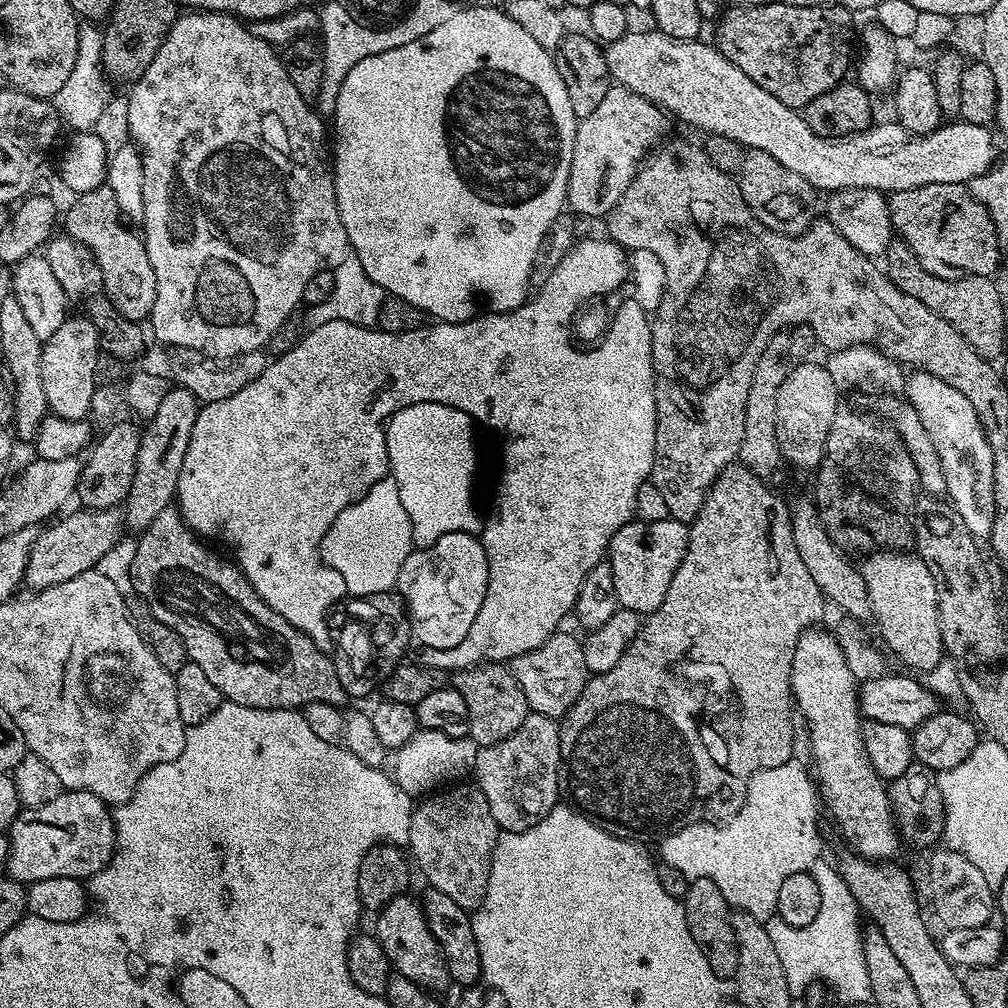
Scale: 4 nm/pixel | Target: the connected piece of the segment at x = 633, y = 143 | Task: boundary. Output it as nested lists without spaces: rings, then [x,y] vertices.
[[[609,87],[606,98],[602,98],[601,104],[591,114],[579,117],[574,134],[574,154],[570,158],[567,207],[573,208],[571,211],[577,217],[578,215],[607,217],[612,207],[620,200],[626,186],[636,176],[636,171],[644,163],[644,157],[669,135],[667,134],[668,120],[670,121],[669,113],[658,105],[651,104],[646,98],[642,98],[642,94],[629,88]]]

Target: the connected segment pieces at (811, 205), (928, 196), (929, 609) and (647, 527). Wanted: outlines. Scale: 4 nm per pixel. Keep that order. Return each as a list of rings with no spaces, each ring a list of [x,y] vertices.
[[[747,149],[738,174],[744,204],[770,230],[787,236],[800,236],[812,225],[817,193],[794,170],[786,170],[766,150]]]
[[[942,182],[918,186],[914,190],[898,190],[888,196],[888,209],[893,233],[908,243],[910,250],[914,250],[914,258],[918,258],[918,262],[922,262],[930,274],[947,280],[961,280],[967,276],[992,278],[997,275],[995,272],[1000,264],[1002,245],[998,242],[998,234],[986,206],[982,206],[982,202],[970,194],[967,184]]]
[[[872,556],[858,569],[865,579],[871,619],[876,620],[889,650],[913,673],[927,674],[937,668],[946,653],[938,622],[938,590],[926,562],[909,556]]]
[[[633,518],[614,534],[606,563],[614,570],[614,590],[618,593],[620,607],[647,614],[662,606],[670,581],[688,552],[688,529],[689,525],[671,518],[658,522]]]

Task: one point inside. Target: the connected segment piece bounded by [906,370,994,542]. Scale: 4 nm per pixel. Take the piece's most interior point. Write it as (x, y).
(954, 427)

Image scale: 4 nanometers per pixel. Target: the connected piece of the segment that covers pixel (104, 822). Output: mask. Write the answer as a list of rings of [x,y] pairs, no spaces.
[[[62,790],[54,802],[46,806],[24,808],[16,813],[7,830],[8,868],[7,875],[25,886],[42,882],[42,878],[74,878],[84,882],[104,869],[116,850],[116,828],[112,822],[109,805],[89,792]]]

